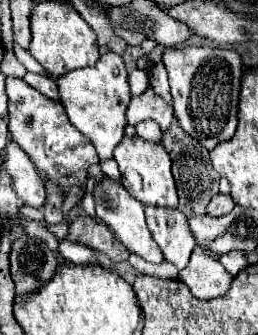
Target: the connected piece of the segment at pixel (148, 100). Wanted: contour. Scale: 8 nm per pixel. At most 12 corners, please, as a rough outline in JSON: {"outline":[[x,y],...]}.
{"outline":[[149,87],[133,97],[127,123],[143,117],[159,123],[165,131],[173,121],[171,105]]}

